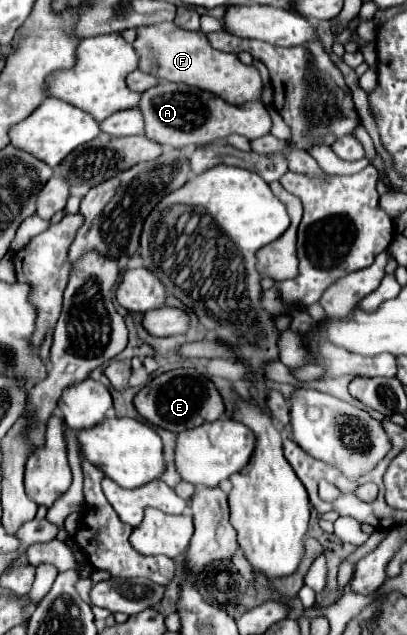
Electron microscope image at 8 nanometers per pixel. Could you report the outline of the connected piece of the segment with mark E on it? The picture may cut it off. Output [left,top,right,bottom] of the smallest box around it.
[133,369,225,433]

